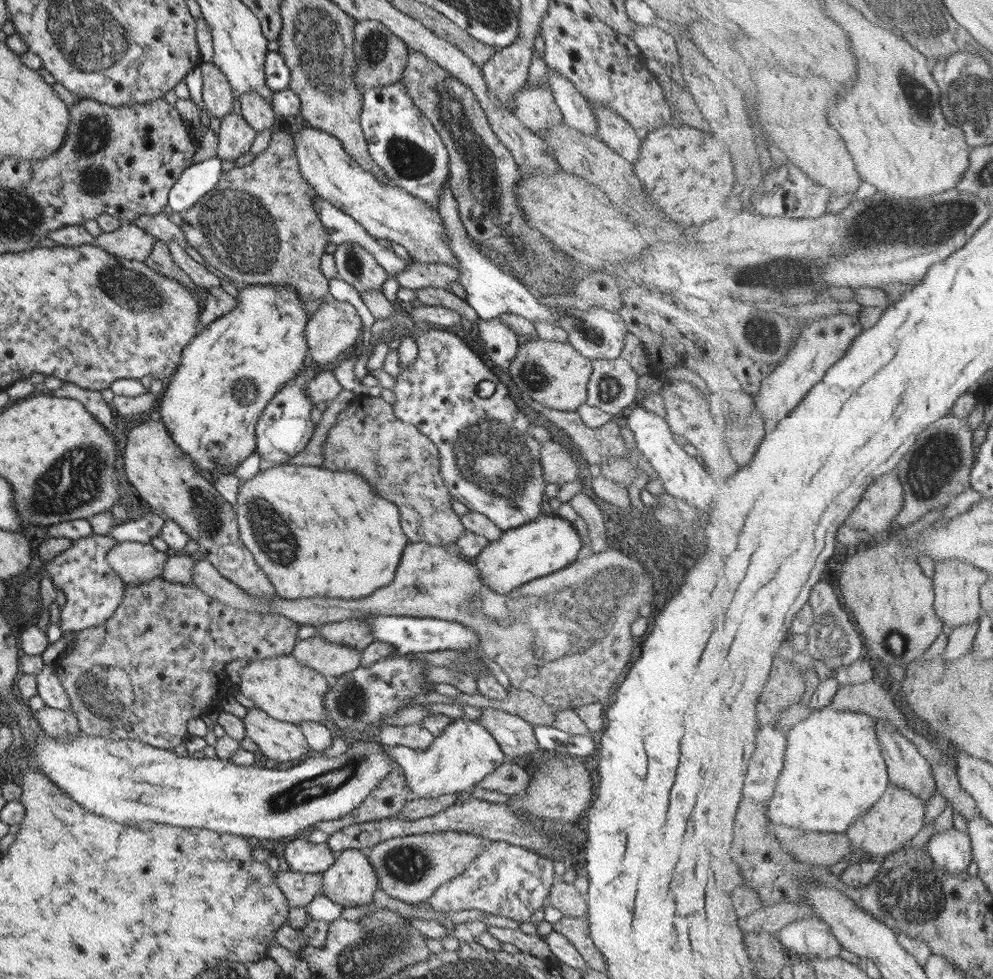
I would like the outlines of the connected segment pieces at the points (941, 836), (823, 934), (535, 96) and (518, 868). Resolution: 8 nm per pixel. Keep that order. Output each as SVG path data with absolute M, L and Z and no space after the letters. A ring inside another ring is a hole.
M954 827L934 832L927 843L927 851L939 869L954 875L965 873L974 860L970 834Z
M814 915L789 923L779 936L790 953L809 958L838 956L843 949L831 926Z
M546 88L523 89L514 98L511 111L525 128L537 136L540 136L541 131L562 119L552 92Z
M491 840L455 878L439 886L425 902L437 912L475 908L511 921L528 921L547 898L554 875L551 860L523 847Z

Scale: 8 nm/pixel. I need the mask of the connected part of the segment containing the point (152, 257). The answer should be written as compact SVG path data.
M156 241L155 244L152 245L150 253L144 260L144 264L147 265L147 268L158 272L161 276L172 278L175 282L182 284L184 288L199 299L199 303L203 303L204 291L195 285L189 277L185 275L185 272L171 261L169 249L167 249L167 244L163 241Z

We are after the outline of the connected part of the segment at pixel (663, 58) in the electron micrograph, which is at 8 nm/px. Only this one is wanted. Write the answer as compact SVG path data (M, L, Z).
M655 25L636 26L629 37L640 50L643 59L653 59L662 65L676 66L681 62L673 36L666 34Z

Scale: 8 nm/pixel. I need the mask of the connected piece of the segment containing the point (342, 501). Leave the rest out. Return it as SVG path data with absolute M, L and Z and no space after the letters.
M277 466L259 471L237 489L235 519L244 547L265 574L279 598L327 597L358 599L392 582L404 546L409 542L399 528L395 504L379 498L371 486L351 472L331 472L321 467Z

